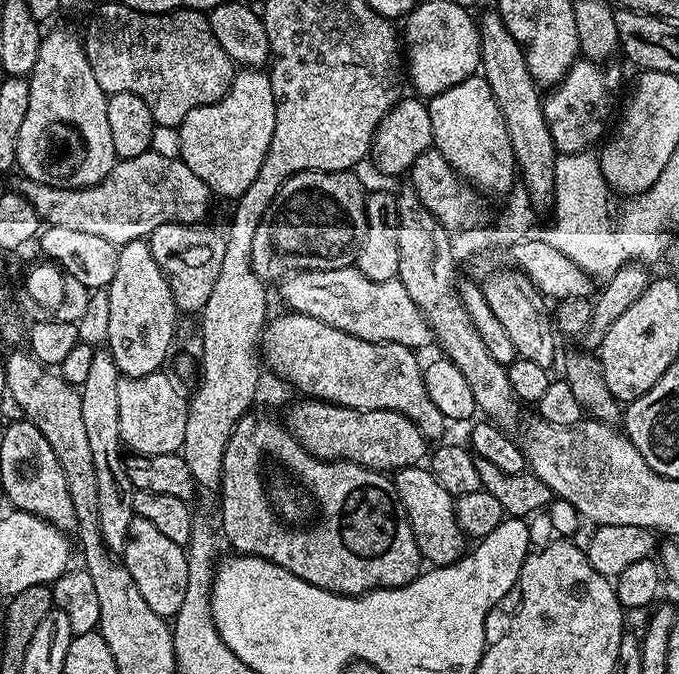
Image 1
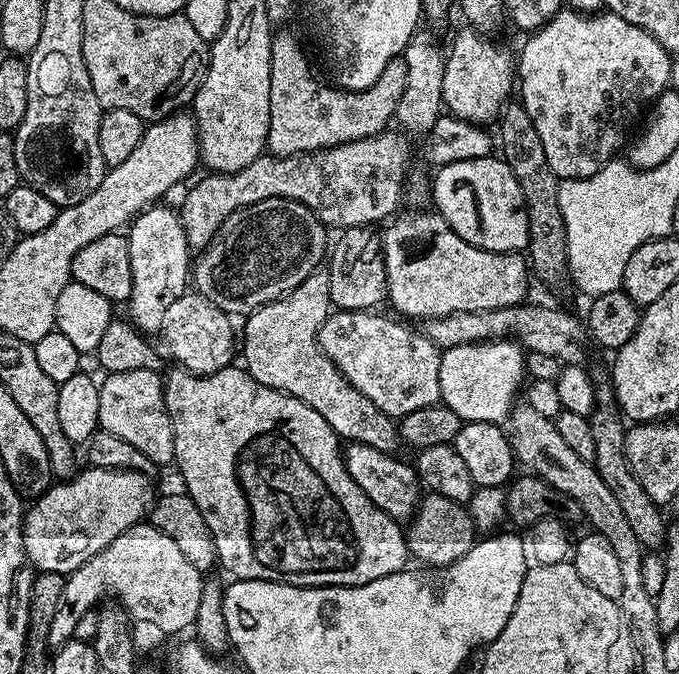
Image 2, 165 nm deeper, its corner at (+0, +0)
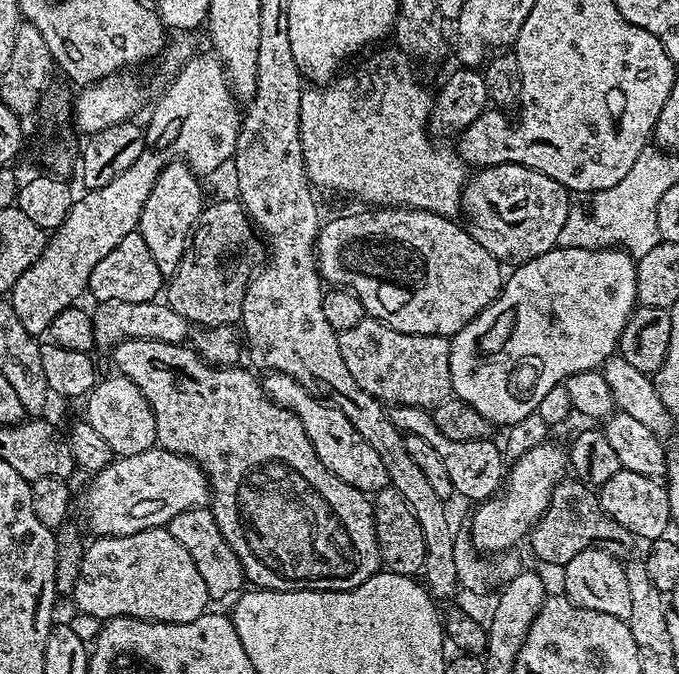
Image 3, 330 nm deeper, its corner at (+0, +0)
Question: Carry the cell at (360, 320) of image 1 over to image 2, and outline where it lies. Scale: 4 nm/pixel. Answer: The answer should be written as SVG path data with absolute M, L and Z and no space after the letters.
M531 302L514 308L482 310L481 312L463 312L450 314L442 318L423 321L422 331L441 350L463 344L480 344L484 341L507 340L511 338L528 352L550 354L550 358L560 361L564 366L576 366L584 356L584 347L590 344L586 328L568 312L559 312L556 308L535 308Z

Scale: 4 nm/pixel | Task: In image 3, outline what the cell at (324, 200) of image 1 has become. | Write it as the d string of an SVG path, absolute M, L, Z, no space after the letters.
M239 199L220 200L209 208L207 205L192 229L178 270L167 281L166 303L193 325L235 325L242 314L248 282L258 268L256 259L260 255L261 259L265 252L265 245Z

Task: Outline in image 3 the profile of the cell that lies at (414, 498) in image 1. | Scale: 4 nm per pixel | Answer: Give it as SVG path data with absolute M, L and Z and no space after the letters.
M264 372L262 383L265 396L278 406L289 408L302 422L314 446L314 454L322 458L322 466L326 466L330 474L342 478L342 482L365 494L375 494L389 487L386 465L383 464L382 458L378 458L374 446L370 446L370 442L366 442L366 438L362 438L358 430L354 430L354 422L350 422L350 418L346 418L342 410L309 394L301 384L294 382L294 378L290 378L290 374Z

